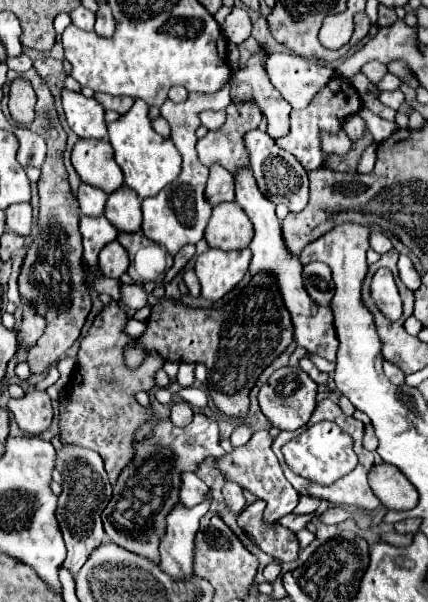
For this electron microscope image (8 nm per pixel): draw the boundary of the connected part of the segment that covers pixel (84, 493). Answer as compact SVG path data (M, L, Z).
M63 446L63 450L57 452L57 468L63 472L63 492L59 496L57 520L69 550L63 566L69 568L73 574L77 574L79 568L91 556L91 552L105 540L101 512L111 500L111 484L103 468L103 458L87 448Z

